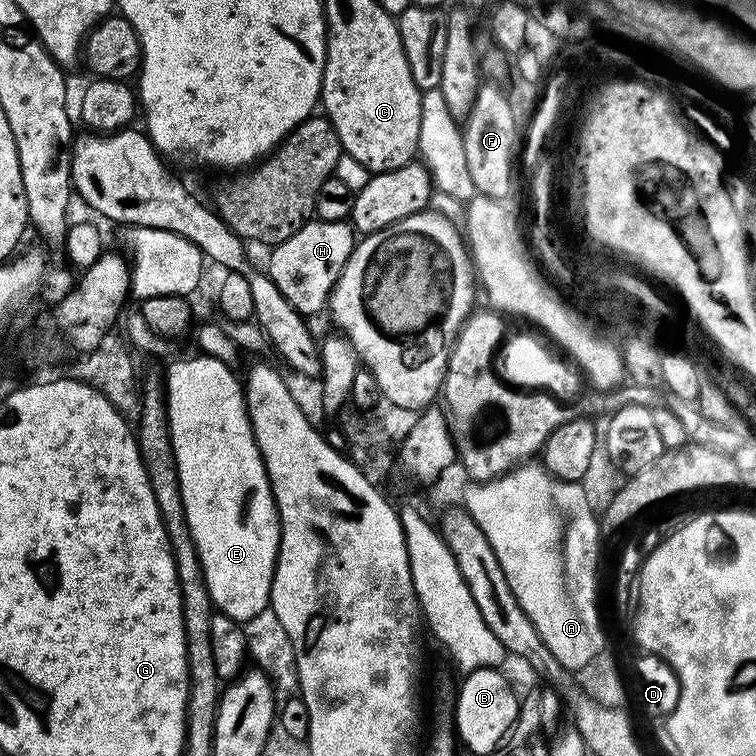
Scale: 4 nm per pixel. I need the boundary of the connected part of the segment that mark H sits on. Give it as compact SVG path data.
M312 218L269 251L266 273L291 307L304 310L315 296L327 301L355 245L356 231L349 221Z

